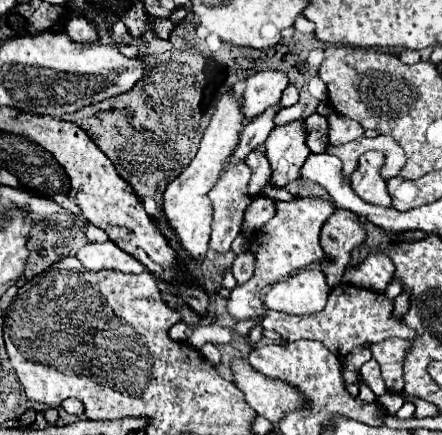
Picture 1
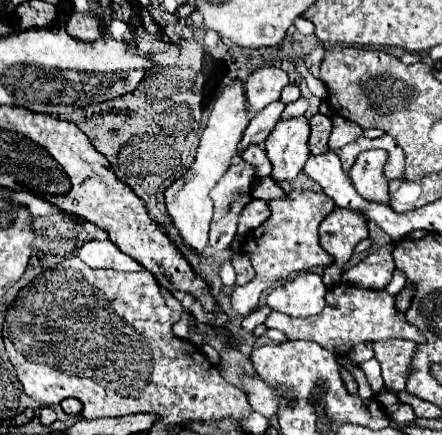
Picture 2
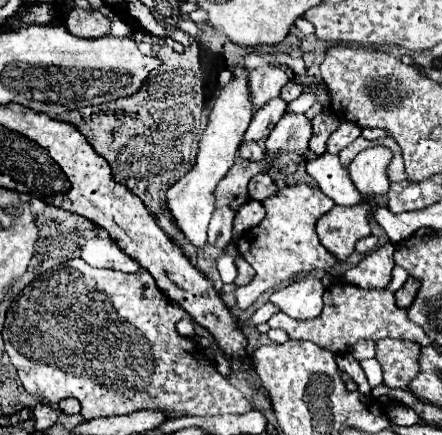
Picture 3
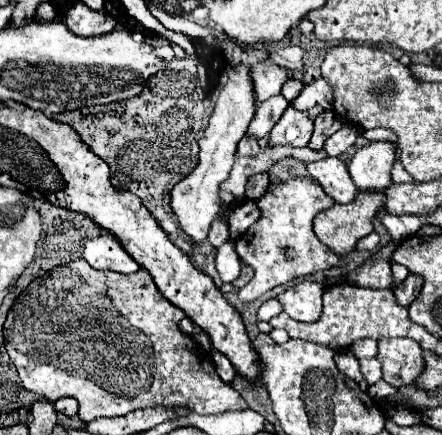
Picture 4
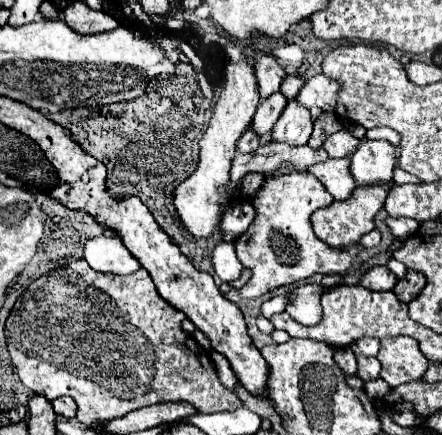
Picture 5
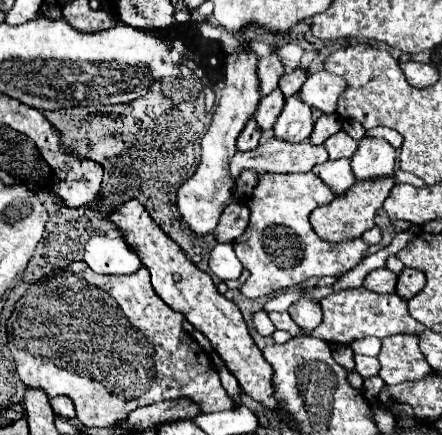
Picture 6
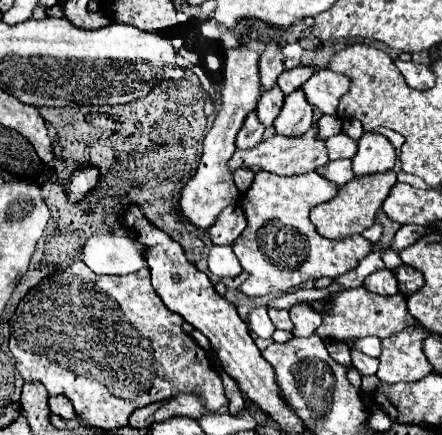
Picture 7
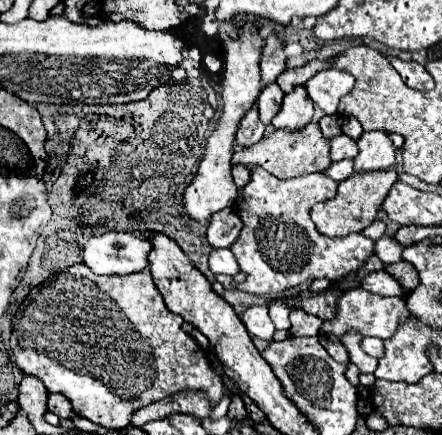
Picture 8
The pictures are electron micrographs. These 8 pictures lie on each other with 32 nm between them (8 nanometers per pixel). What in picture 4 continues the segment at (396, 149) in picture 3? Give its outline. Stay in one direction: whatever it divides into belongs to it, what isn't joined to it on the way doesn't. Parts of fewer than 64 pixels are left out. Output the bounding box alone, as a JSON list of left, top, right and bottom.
[392,160,416,182]

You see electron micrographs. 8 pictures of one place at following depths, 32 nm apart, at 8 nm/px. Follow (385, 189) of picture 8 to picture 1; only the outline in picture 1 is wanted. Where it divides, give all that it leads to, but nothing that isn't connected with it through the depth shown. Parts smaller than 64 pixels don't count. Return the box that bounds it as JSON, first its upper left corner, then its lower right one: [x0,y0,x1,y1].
[320,210,366,287]

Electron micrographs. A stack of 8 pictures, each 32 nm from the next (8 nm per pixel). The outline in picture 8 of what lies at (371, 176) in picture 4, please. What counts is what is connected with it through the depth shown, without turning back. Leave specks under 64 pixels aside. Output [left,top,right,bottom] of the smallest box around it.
[354,130,396,172]

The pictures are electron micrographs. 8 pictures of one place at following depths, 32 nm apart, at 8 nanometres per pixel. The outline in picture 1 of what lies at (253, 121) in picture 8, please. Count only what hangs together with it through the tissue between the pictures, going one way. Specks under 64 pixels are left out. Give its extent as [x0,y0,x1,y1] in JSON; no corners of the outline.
[244,150,272,198]

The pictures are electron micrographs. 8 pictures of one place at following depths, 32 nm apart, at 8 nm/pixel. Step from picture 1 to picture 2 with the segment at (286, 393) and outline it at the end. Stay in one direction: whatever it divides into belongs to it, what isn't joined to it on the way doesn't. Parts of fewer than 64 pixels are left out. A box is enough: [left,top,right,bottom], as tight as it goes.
[244,376,280,418]

